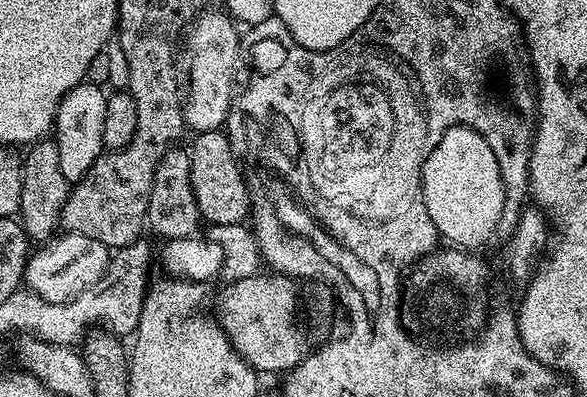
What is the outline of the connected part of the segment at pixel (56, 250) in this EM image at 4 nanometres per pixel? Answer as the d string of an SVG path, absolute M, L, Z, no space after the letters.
M63 232L29 254L24 285L40 299L52 304L67 304L86 288L91 288L104 275L111 259L111 250L88 235Z

